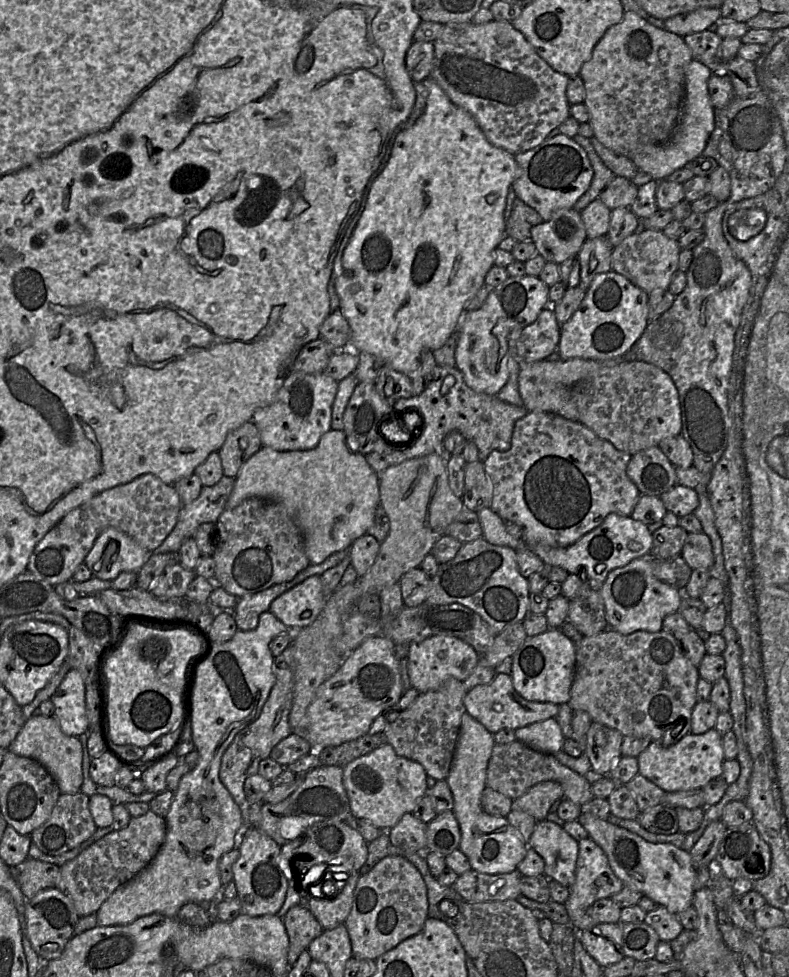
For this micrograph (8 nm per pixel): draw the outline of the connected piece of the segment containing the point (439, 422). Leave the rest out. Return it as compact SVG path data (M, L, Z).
M438 366L432 372L426 389L419 395L397 400L392 406L399 419L404 422L402 410L416 411L423 422L423 432L417 435L415 443L410 444L405 450L399 451L397 445L389 445L383 452L371 452L365 456L366 461L377 475L385 469L404 462L405 460L426 456L443 451L443 440L451 431L460 432L466 441L473 442L479 453L479 460L484 462L488 455L494 451L506 452L512 443L512 434L515 423L523 418L527 410L523 407L505 403L497 398L471 389L464 381L461 371L455 366Z

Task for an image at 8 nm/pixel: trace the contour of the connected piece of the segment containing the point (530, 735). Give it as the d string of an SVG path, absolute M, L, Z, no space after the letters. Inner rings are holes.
M555 718L536 722L515 730L515 737L527 746L555 755L562 751L565 737Z

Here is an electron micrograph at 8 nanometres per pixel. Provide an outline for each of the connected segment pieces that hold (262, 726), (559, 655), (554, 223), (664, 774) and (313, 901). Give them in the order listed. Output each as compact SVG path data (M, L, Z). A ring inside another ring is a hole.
M292 642L279 656L274 657L273 673L275 684L259 717L237 733L222 756L219 771L220 780L239 807L245 806L246 803L245 780L249 776L257 774L260 762L270 757L272 749L292 733L289 724L294 691L294 647Z
M560 629L528 637L512 656L512 680L517 693L528 701L568 703L574 680L576 646Z
M573 208L558 209L550 220L531 228L531 239L546 262L559 265L578 256L587 233L580 212Z
M712 728L702 734L689 732L671 746L652 741L637 758L639 774L665 792L702 789L709 781L722 778L725 759L723 735L716 728Z
M359 872L352 873L334 897L317 898L312 895L307 903L304 903L324 930L332 929L345 923L351 911L354 890L359 878Z

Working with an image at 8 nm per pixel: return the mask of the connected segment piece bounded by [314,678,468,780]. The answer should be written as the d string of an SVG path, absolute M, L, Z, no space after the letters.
M450 678L439 688L420 693L407 709L386 726L384 732L366 734L338 746L328 746L314 751L317 752L321 765L344 767L356 758L389 743L397 755L421 764L428 776L436 780L446 780L460 732L461 719L466 712L464 697L467 692L463 681Z

